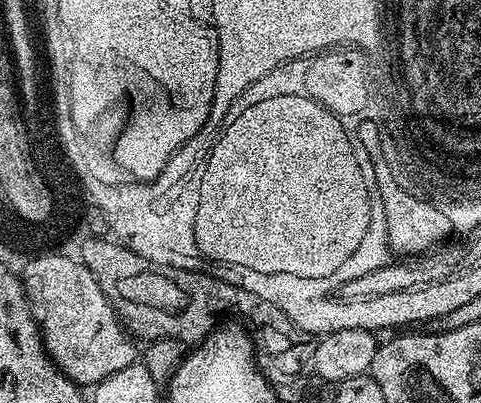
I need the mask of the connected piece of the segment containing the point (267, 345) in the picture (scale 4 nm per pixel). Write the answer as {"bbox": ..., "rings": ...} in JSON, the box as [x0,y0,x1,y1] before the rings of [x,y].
{"bbox":[78,238,317,386],"rings":[[[107,238],[108,240],[88,240],[80,248],[78,253],[78,259],[80,263],[85,264],[90,270],[90,274],[94,274],[94,278],[98,282],[98,286],[102,286],[102,294],[106,294],[106,298],[112,304],[112,309],[116,312],[120,318],[120,323],[124,325],[125,329],[133,337],[139,338],[141,341],[147,342],[149,340],[181,340],[185,346],[195,346],[208,335],[209,332],[213,331],[217,327],[218,321],[216,319],[219,316],[228,315],[228,318],[235,318],[243,327],[247,328],[252,337],[252,347],[256,353],[256,367],[260,369],[260,373],[265,376],[268,383],[273,386],[288,386],[293,383],[295,376],[299,374],[303,368],[307,369],[312,363],[312,355],[316,349],[317,337],[311,336],[306,330],[302,330],[298,326],[294,326],[294,322],[290,322],[290,318],[286,318],[286,314],[282,314],[282,310],[277,306],[275,299],[269,298],[267,295],[261,294],[259,291],[250,288],[239,288],[234,286],[230,282],[226,282],[222,278],[217,276],[211,276],[209,272],[191,272],[185,268],[162,268],[159,266],[153,266],[144,259],[143,255],[139,251],[126,248],[123,244],[117,242],[115,239]]]}

